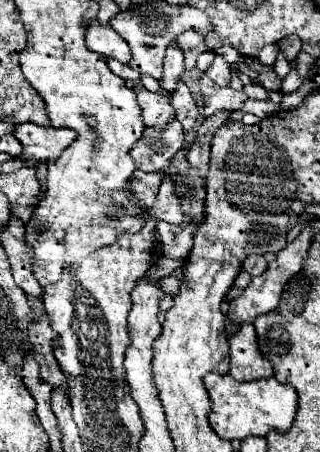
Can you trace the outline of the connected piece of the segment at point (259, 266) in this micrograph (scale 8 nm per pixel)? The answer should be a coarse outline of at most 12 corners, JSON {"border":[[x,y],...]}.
{"border":[[259,254],[243,260],[243,270],[251,276],[263,274],[267,260]]}

